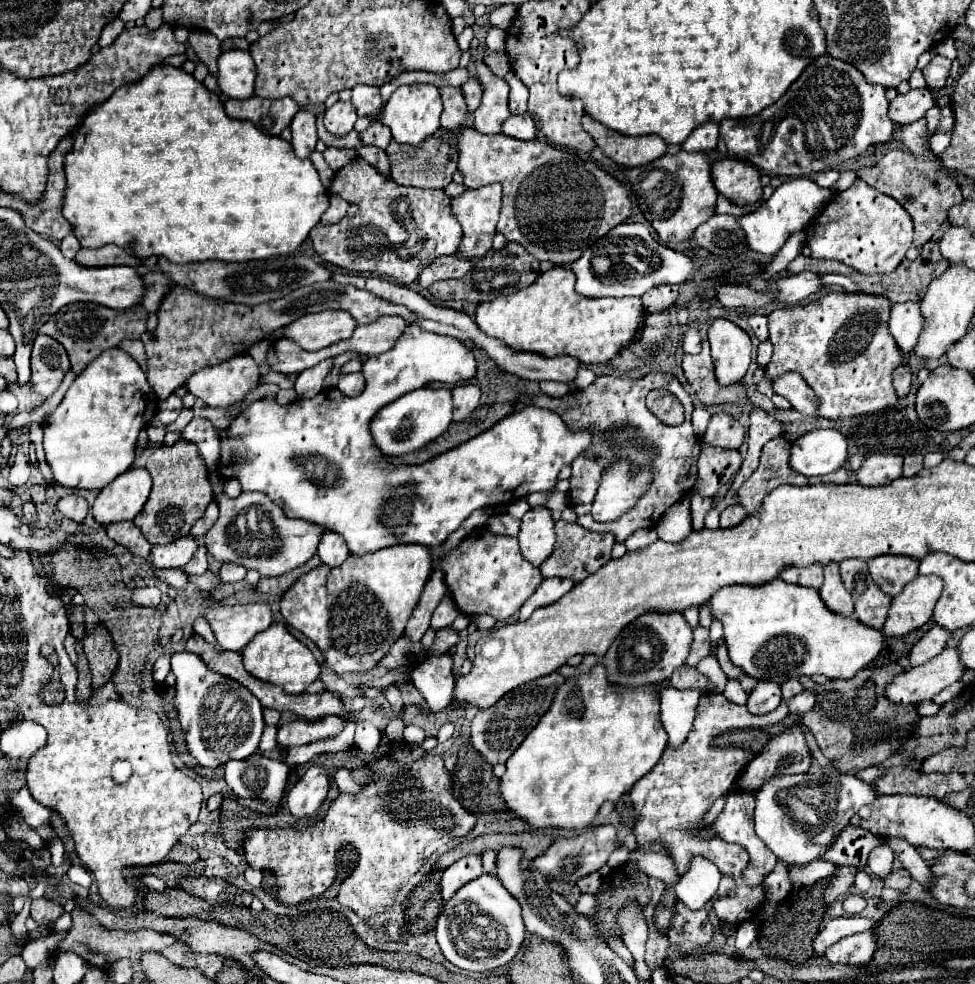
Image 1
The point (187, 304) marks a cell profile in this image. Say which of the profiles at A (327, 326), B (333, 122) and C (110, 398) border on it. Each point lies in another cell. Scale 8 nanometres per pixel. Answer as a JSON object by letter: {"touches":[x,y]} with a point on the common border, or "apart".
{"A":{"touches":[325,310]},"B":"apart","C":{"touches":[151,388]}}

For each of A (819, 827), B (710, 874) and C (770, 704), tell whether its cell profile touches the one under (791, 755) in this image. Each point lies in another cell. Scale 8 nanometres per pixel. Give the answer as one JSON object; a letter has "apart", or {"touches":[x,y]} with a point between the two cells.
{"A":{"touches":[778,777]},"B":"apart","C":"apart"}

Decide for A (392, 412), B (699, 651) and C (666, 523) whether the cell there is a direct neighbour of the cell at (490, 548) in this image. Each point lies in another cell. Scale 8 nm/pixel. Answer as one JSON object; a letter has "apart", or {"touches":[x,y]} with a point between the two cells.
{"A":"apart","B":"apart","C":"apart"}

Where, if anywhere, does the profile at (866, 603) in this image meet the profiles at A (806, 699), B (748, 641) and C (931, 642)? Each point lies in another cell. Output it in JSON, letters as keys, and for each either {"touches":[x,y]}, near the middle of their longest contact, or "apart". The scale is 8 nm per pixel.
{"A":"apart","B":{"touches":[865,625]},"C":"apart"}

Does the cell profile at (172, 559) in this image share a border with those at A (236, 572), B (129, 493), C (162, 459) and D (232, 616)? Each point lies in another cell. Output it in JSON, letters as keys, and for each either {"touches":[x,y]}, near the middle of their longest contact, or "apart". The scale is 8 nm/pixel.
{"A":"apart","B":"apart","C":{"touches":[170,542]},"D":"apart"}

